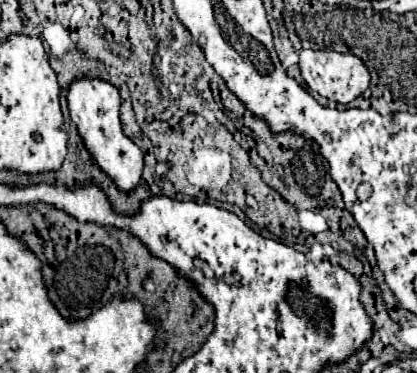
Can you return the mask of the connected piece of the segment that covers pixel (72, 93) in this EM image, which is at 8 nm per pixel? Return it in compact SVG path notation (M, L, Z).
M80 77L70 83L66 91L66 99L68 99L70 117L76 123L78 133L82 135L84 145L92 153L92 159L98 163L98 167L106 171L122 191L134 189L144 169L144 155L140 147L136 147L122 133L120 119L118 119L118 111L120 111L118 89L100 77Z

